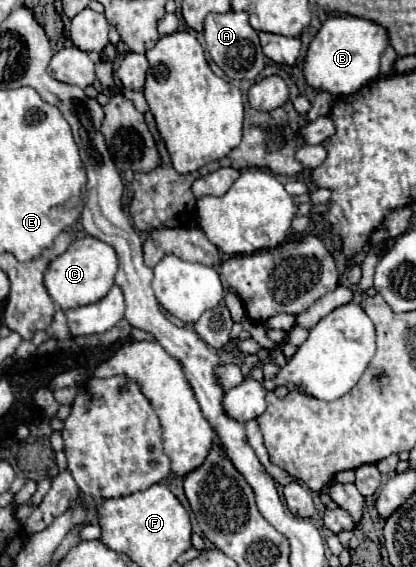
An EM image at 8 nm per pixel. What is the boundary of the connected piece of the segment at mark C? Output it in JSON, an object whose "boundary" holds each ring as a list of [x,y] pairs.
{"boundary":[[[84,236],[74,240],[64,254],[50,262],[48,270],[44,272],[44,286],[54,300],[56,306],[62,310],[92,304],[108,294],[114,284],[114,274],[118,270],[118,258],[110,244],[96,240],[94,236]]]}

